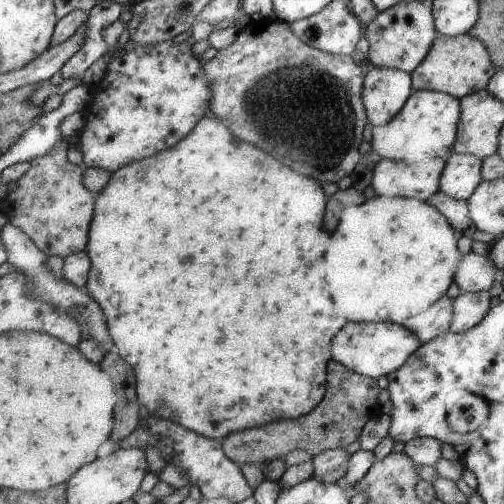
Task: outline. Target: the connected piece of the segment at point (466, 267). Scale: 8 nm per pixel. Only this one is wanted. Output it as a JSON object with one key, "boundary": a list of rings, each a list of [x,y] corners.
{"boundary":[[[469,251],[461,257],[455,272],[455,283],[461,293],[488,291],[500,279],[500,273],[488,254],[479,255]]]}

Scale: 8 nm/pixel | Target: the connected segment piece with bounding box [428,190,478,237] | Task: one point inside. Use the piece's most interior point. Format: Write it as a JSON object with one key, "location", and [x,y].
{"location":[457,211]}

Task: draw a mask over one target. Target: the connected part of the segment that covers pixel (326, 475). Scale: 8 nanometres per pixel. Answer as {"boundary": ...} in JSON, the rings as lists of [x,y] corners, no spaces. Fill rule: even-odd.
{"boundary":[[[346,448],[329,449],[314,458],[315,478],[323,484],[335,484],[349,470],[351,455]]]}

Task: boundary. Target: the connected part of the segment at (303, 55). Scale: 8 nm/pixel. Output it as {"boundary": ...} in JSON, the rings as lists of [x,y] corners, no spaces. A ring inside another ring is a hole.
{"boundary":[[[261,19],[260,21],[250,22],[243,30],[238,31],[235,42],[224,49],[218,50],[218,53],[210,60],[204,61],[205,74],[207,78],[211,78],[213,82],[213,94],[211,95],[210,113],[223,120],[223,124],[229,127],[229,130],[243,142],[255,144],[263,150],[267,150],[267,154],[271,154],[273,158],[277,158],[279,162],[283,162],[285,166],[291,166],[295,172],[299,174],[307,174],[311,178],[315,178],[321,184],[329,184],[341,182],[345,176],[351,178],[355,169],[358,168],[359,162],[362,161],[361,144],[363,140],[368,139],[369,122],[366,106],[364,103],[364,78],[361,66],[351,58],[350,55],[335,54],[325,52],[321,49],[311,48],[299,38],[291,28],[291,23],[281,20],[268,21]]]}

